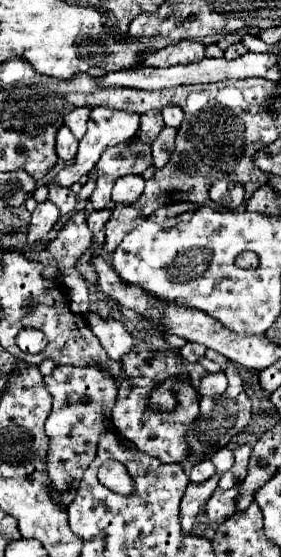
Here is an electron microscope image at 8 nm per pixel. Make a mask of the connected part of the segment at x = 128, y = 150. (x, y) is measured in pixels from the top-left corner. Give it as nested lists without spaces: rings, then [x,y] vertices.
[[[139,139],[132,140],[132,143],[121,143],[111,149],[105,149],[101,159],[97,161],[97,187],[91,195],[91,203],[95,209],[105,209],[111,201],[111,189],[119,177],[125,175],[141,175],[147,167],[153,165],[151,144],[142,143]]]

